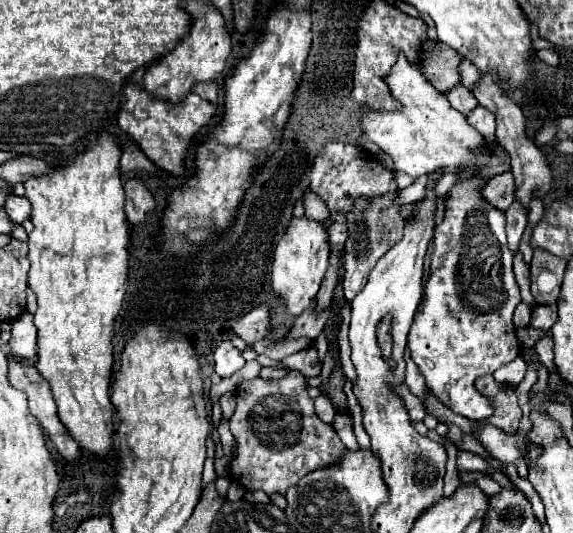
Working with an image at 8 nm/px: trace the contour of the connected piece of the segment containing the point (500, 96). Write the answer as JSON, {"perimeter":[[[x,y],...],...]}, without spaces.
{"perimeter":[[[481,75],[481,81],[473,89],[473,95],[477,97],[479,105],[489,109],[497,117],[497,141],[505,147],[505,151],[511,155],[511,171],[515,177],[515,201],[520,202],[525,209],[529,210],[529,204],[532,199],[543,199],[547,191],[551,189],[551,167],[545,159],[545,155],[535,147],[533,141],[529,141],[525,133],[525,115],[521,107],[511,101],[503,89],[495,83],[497,79],[493,75]]]}

